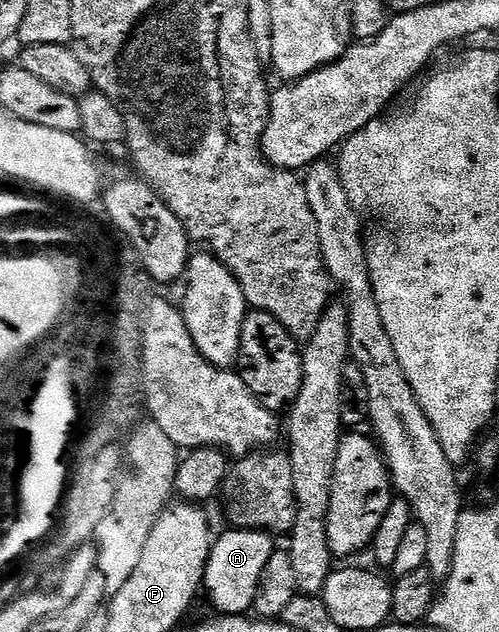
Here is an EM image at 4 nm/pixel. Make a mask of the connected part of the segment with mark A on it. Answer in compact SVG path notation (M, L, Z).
M234 528L210 545L210 557L206 563L204 592L223 616L241 616L254 607L256 590L260 586L260 574L268 566L268 558L276 550L275 537L269 532L250 532L247 528Z

